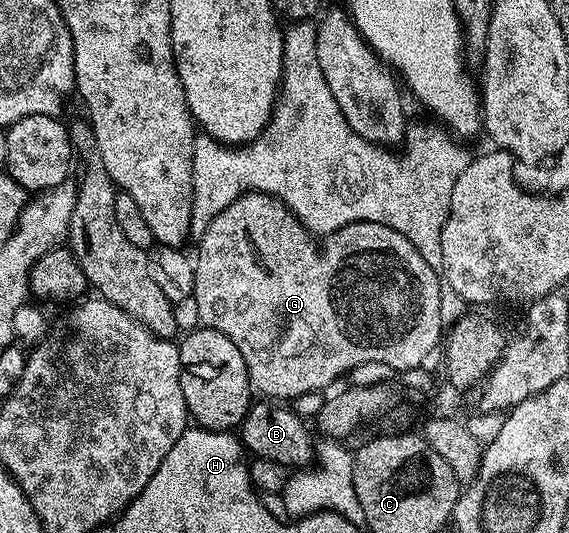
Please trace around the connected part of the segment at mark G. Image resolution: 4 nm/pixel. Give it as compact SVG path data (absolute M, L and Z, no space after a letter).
M248 191L245 195L240 195L235 201L231 201L231 205L227 205L227 209L223 209L223 213L219 213L219 217L215 221L211 221L211 225L207 225L207 229L199 237L201 243L197 247L197 255L195 254L195 285L197 286L196 294L199 298L196 300L197 311L201 314L200 322L208 325L211 329L215 329L219 333L223 333L223 337L231 337L231 341L235 341L235 349L239 349L239 353L243 353L243 361L247 365L247 373L249 374L249 382L254 388L257 387L262 391L262 396L272 397L277 401L293 401L301 394L309 392L321 393L326 389L324 387L332 388L340 375L348 376L356 366L363 365L364 362L377 361L393 367L394 372L402 373L411 370L415 367L422 366L426 361L425 358L432 353L433 350L438 350L439 344L443 339L443 324L441 321L441 294L439 293L439 281L437 280L438 271L431 269L431 265L427 265L427 261L423 261L423 257L419 257L419 249L415 249L415 245L411 245L411 241L407 241L407 237L403 237L403 233L399 233L395 229L391 229L387 225L379 225L371 221L363 221L362 223L352 223L343 229L339 229L335 233L324 236L320 240L321 248L317 248L318 240L306 231L305 226L294 217L290 211L277 200L276 195L265 195L261 191Z

